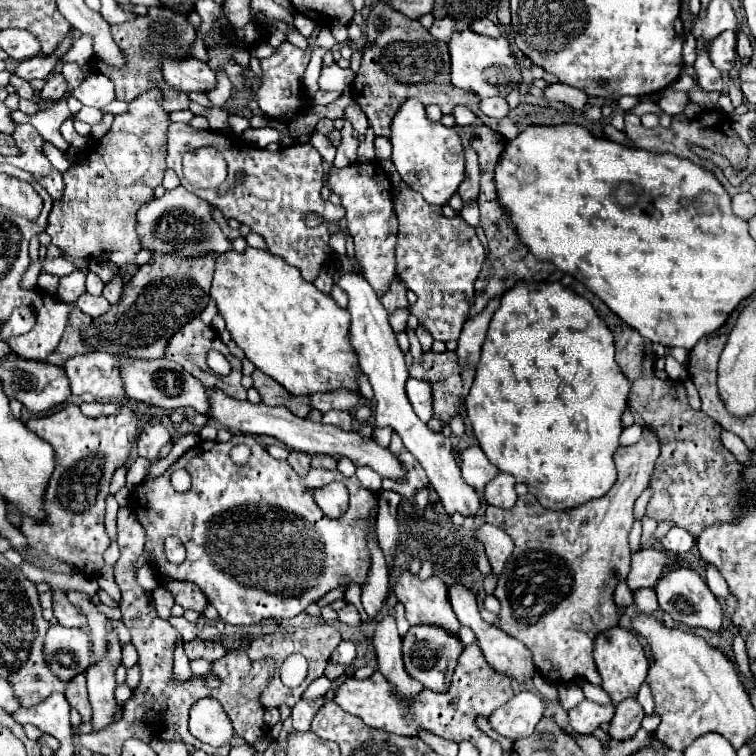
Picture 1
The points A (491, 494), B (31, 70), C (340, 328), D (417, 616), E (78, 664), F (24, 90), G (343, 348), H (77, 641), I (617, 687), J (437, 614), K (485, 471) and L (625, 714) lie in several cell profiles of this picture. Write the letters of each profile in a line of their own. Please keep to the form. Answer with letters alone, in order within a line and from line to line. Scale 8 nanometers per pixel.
A
B
C G
D J
E H
F
I
K
L

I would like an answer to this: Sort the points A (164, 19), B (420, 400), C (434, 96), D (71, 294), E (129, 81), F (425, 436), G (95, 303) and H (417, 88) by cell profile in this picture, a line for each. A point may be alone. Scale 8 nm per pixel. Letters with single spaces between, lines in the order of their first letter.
A E
B
C H
D
F
G

